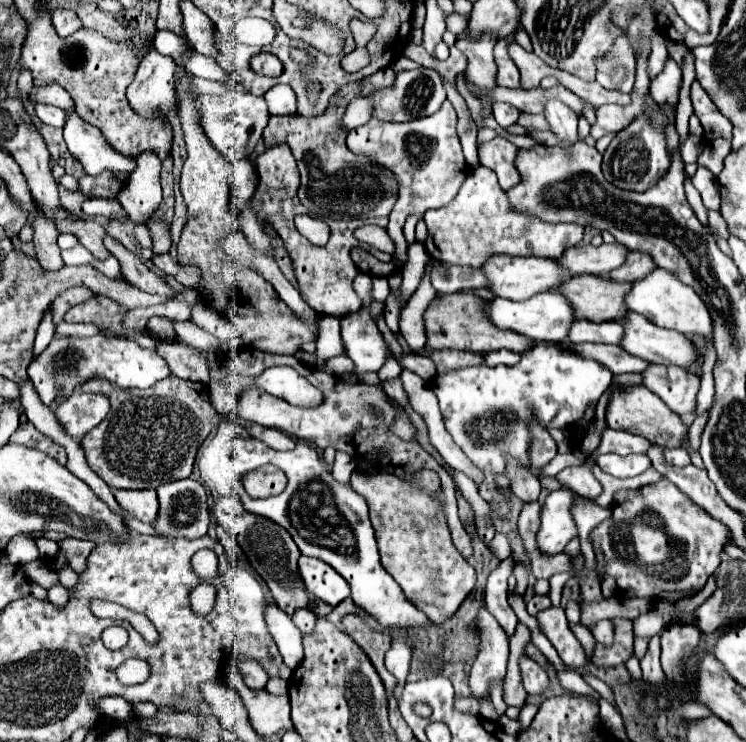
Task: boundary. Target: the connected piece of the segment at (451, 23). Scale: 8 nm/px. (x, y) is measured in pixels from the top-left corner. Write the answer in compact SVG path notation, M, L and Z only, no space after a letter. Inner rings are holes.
M452 14L452 16L446 20L446 28L448 28L450 32L454 32L454 34L460 34L460 32L466 28L466 22L468 22L466 16L462 16L462 14Z

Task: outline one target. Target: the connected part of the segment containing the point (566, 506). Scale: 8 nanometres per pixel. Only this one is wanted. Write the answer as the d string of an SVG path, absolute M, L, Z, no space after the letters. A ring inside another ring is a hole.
M560 488L546 496L540 512L540 530L536 534L538 550L542 554L554 556L564 552L564 546L570 542L570 538L578 534L570 516L570 506L572 494L568 490Z

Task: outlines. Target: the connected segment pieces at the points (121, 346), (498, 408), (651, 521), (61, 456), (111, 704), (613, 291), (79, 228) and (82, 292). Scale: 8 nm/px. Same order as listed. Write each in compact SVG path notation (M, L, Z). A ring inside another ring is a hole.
M56 334L48 348L34 356L28 366L28 378L46 406L52 406L52 402L58 398L70 396L90 378L104 378L120 388L150 388L154 382L168 376L170 370L158 352L140 348L134 340L106 334L94 334L86 338Z
M534 346L528 352L522 352L520 362L514 366L470 366L450 370L446 374L434 376L430 388L440 402L440 412L448 434L482 472L482 480L478 482L480 496L498 512L500 518L508 520L510 498L504 498L504 492L496 484L496 476L502 474L504 466L508 464L506 460L514 458L528 468L526 460L530 452L532 426L538 424L546 428L568 402L572 402L572 406L584 406L586 412L590 404L596 404L600 400L610 382L612 372L594 360L584 360L554 346ZM498 412L510 412L516 416L514 422L508 424L508 432L502 440L482 440L480 436L468 432L468 428L472 428L478 418L488 418Z
M670 480L642 486L636 490L618 490L612 500L612 518L604 520L590 534L592 544L598 544L608 562L608 574L616 580L618 590L626 598L656 596L662 590L688 590L702 588L706 580L716 572L720 564L720 552L724 542L730 538L728 528L706 516L704 510L694 506Z
M32 422L20 424L18 430L10 436L10 444L20 444L20 446L26 446L26 448L40 450L40 452L52 456L54 460L58 460L62 466L66 466L66 450L60 444L56 444L52 438L38 432Z
M102 698L98 702L98 708L100 708L102 714L106 714L112 720L118 720L118 722L128 720L130 712L132 712L132 706L124 698Z
M572 276L570 280L562 280L562 284L554 288L554 292L566 296L576 318L594 322L620 322L626 314L626 290L630 290L630 284L610 282L600 276Z
M80 218L80 220L76 220L76 222L70 222L70 220L66 220L66 222L56 222L56 226L58 226L60 232L76 234L78 240L80 240L80 244L82 244L84 248L88 248L88 250L94 254L94 258L104 260L104 258L110 256L110 252L108 252L108 250L104 248L104 244L102 244L104 228L102 228L98 222L94 222L94 220L90 220L90 218Z
M68 288L66 292L62 292L54 302L52 302L52 312L54 312L54 324L60 322L66 314L68 308L84 302L86 298L90 298L94 292L90 292L88 288Z

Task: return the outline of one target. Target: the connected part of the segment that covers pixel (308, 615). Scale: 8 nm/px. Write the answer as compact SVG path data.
M296 610L292 620L300 628L300 632L312 632L314 630L314 622L316 622L316 614L310 612L310 610Z

